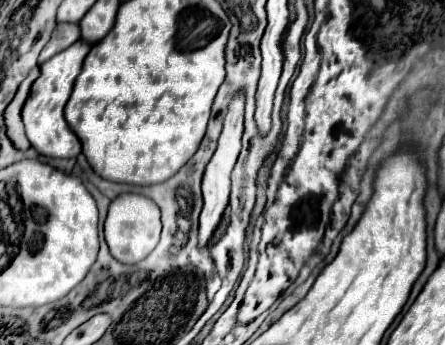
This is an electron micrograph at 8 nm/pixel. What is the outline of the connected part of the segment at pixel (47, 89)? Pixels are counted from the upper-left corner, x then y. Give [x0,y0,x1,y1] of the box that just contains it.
[23,41,91,157]

